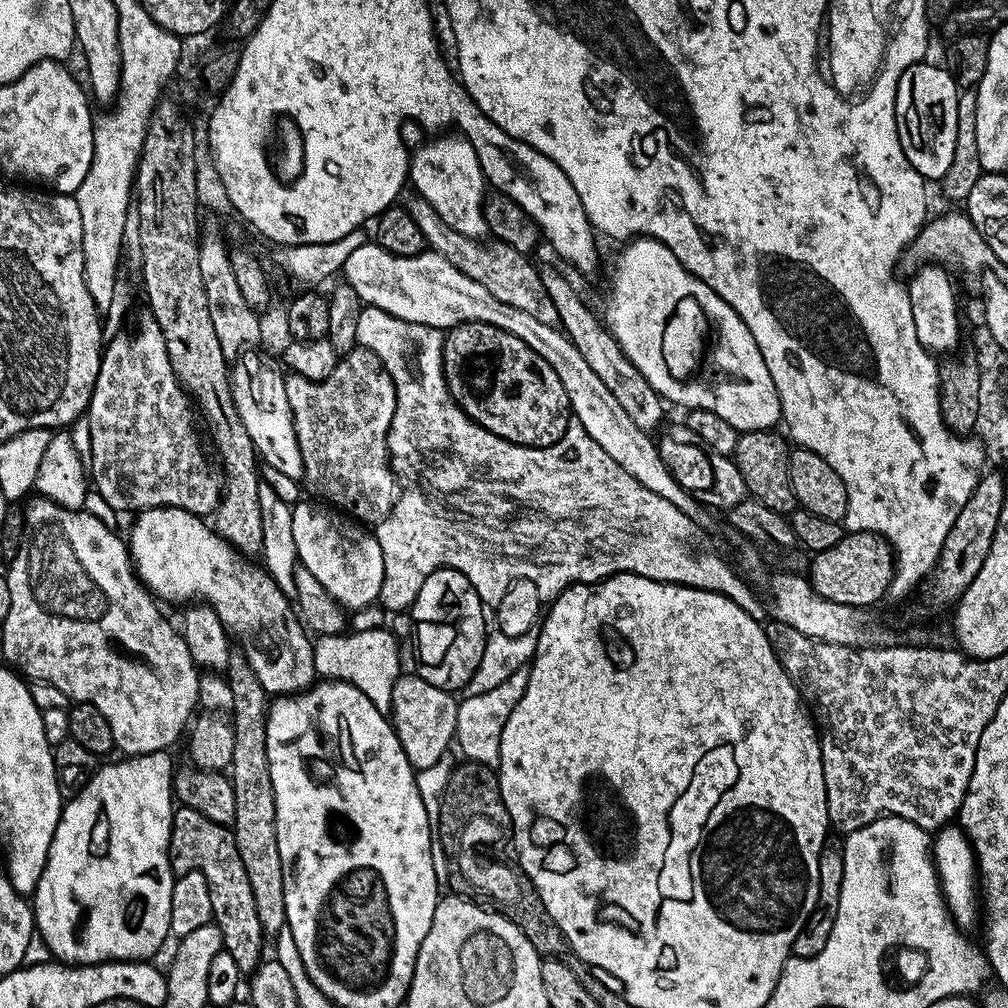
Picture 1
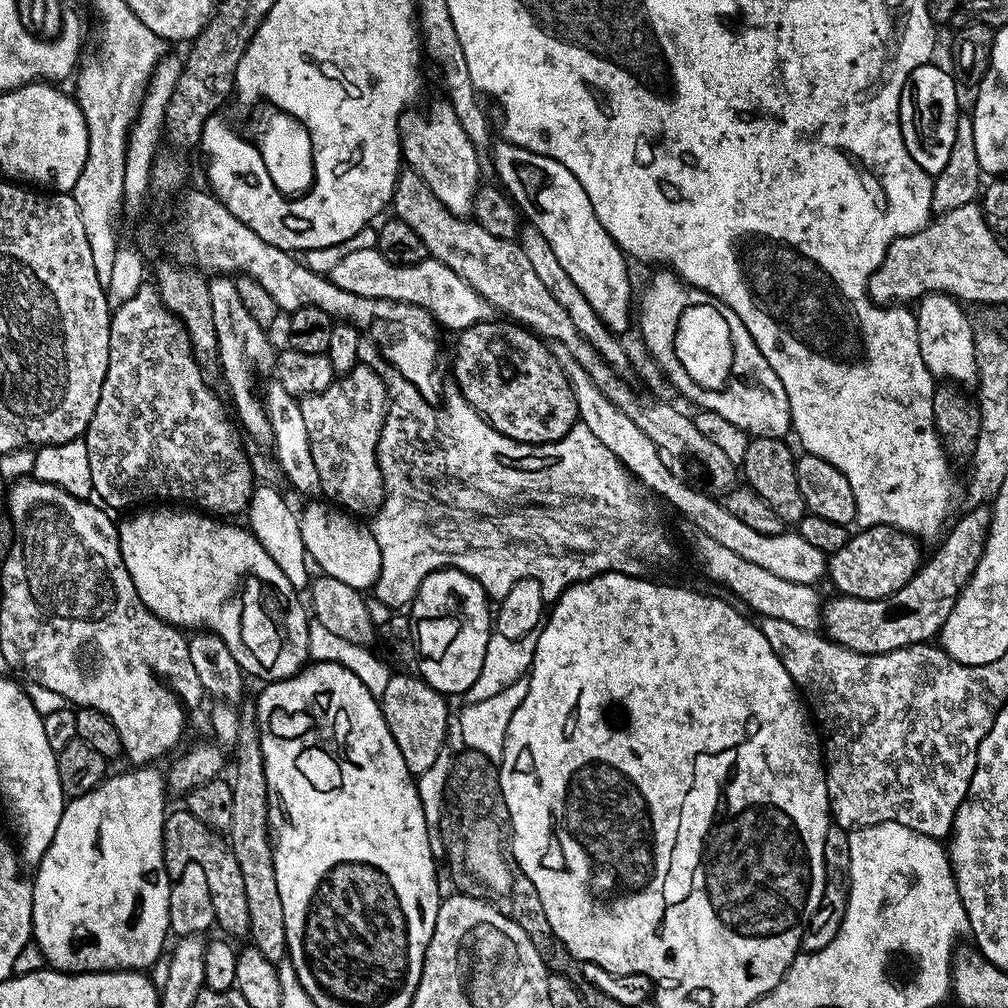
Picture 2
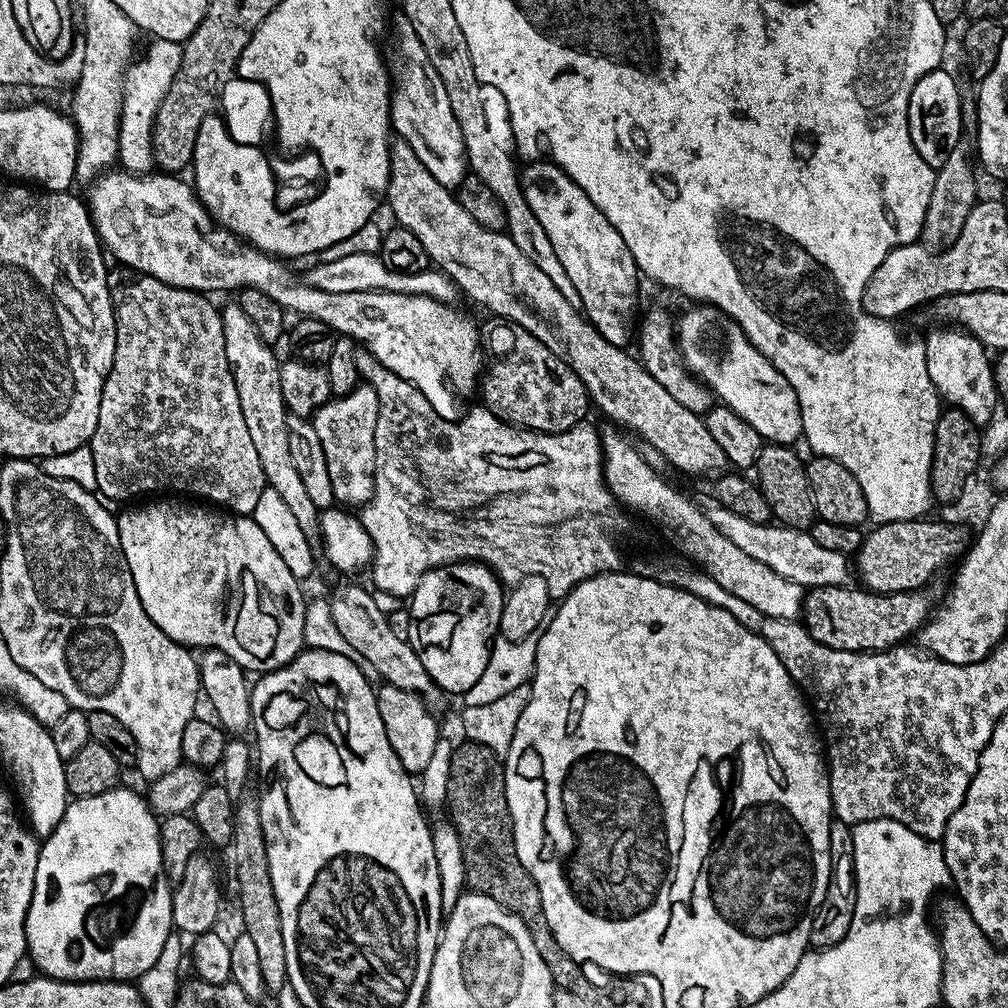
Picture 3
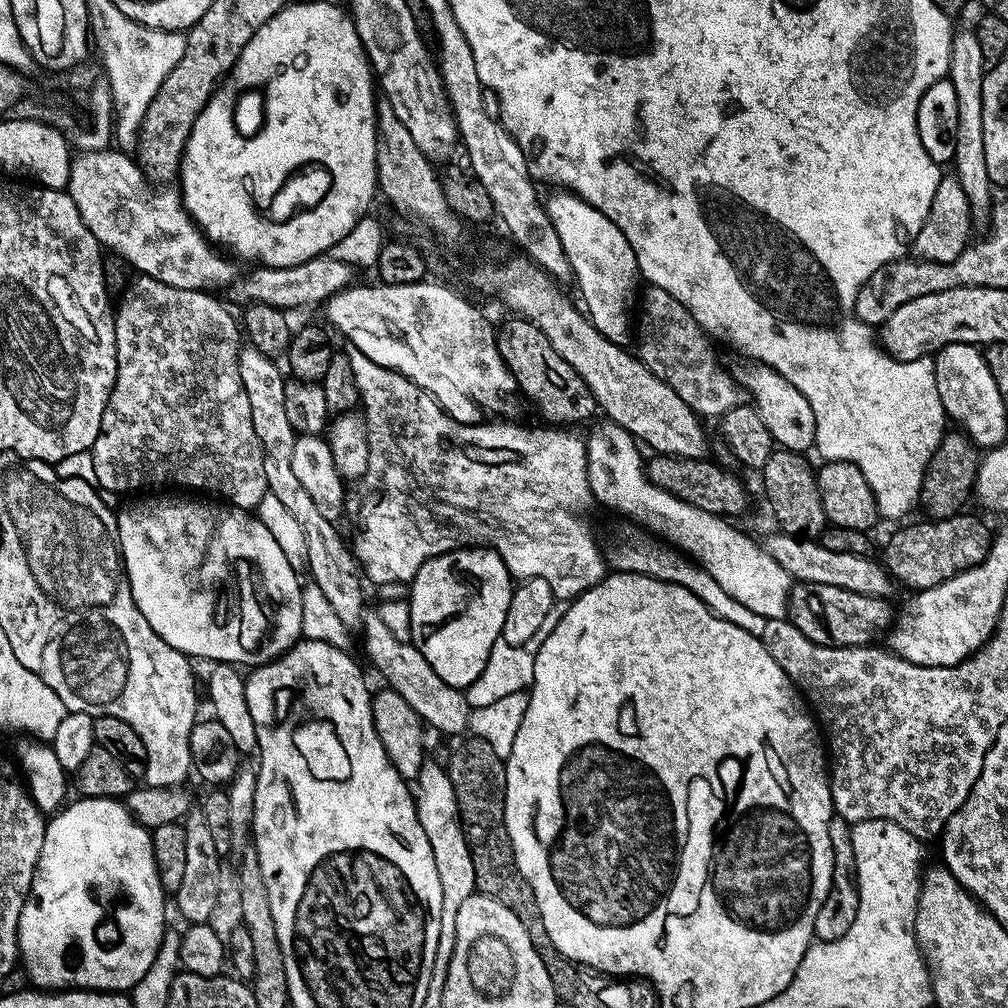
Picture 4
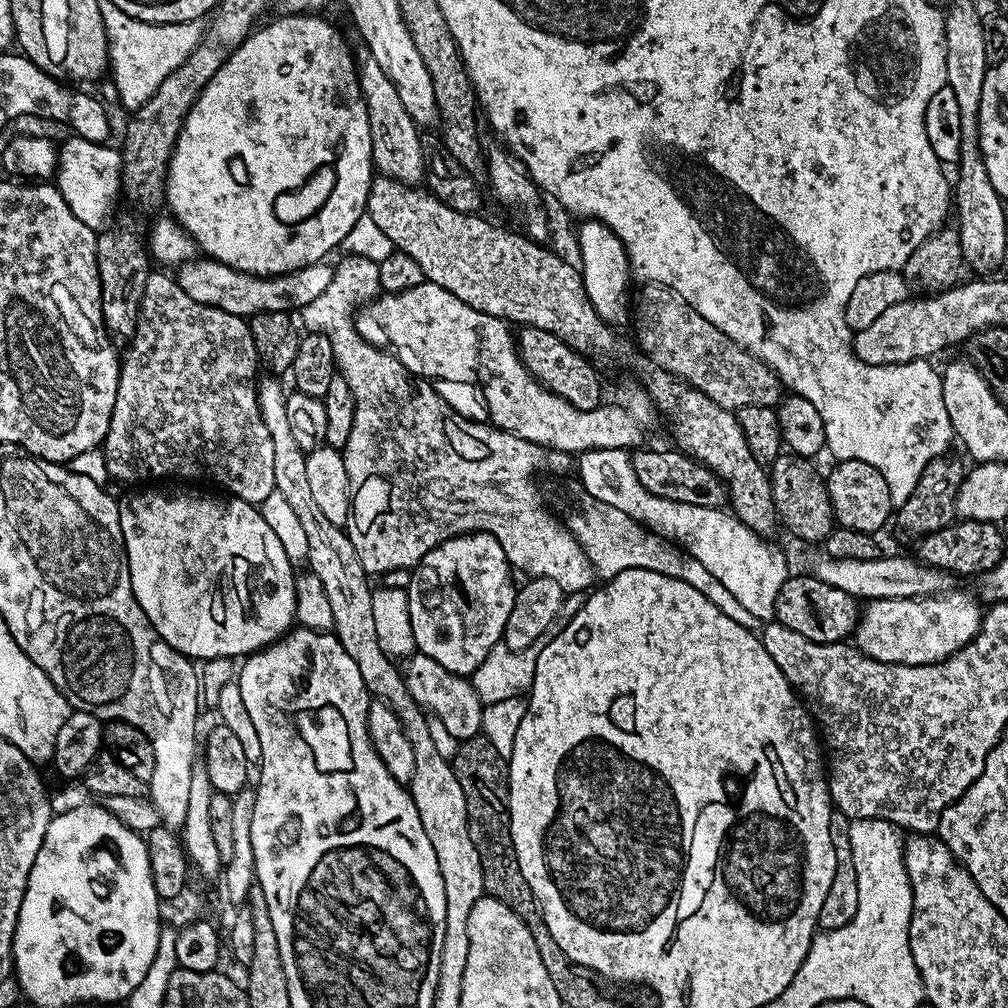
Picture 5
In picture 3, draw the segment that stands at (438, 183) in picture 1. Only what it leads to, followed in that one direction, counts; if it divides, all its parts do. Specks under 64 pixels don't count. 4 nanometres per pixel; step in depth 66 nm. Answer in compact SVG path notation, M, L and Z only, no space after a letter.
M396 14L392 28L396 37L388 52L386 48L386 63L392 81L391 131L405 140L414 154L418 154L422 166L430 170L434 179L442 182L442 186L455 190L469 171L468 155L464 153L462 130L454 119L454 109L442 86L442 78L438 78L422 42L418 42L418 34L414 34L414 26L410 26L404 15Z

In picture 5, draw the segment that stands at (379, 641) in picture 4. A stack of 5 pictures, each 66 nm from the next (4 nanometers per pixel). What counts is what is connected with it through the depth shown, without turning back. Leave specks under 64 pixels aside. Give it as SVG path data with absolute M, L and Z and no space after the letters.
M416 652L407 661L407 664L408 669L405 667L402 675L414 702L418 702L425 713L440 720L444 732L452 735L453 741L469 740L481 735L485 705L481 703L478 694L475 693L469 677L454 674L450 670L446 670L446 666L438 666L438 662L434 662L434 658L421 652Z

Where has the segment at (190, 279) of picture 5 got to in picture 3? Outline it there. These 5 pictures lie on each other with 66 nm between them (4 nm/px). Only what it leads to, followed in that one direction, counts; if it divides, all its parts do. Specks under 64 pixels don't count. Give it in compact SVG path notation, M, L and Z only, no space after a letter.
M371 252L346 254L346 258L334 258L334 262L320 260L309 270L306 283L314 290L326 290L329 294L350 294L351 292L397 292L398 294L422 294L444 304L452 304L458 296L456 284L447 274L429 270L418 274L394 272L380 261L379 255Z

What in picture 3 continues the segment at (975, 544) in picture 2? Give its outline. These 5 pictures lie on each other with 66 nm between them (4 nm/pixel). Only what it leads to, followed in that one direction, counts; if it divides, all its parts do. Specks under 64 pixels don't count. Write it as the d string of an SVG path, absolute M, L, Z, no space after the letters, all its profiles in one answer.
M835 584L805 591L802 623L822 646L847 652L882 652L903 645L907 636L919 633L938 604L928 590L870 592L852 587Z

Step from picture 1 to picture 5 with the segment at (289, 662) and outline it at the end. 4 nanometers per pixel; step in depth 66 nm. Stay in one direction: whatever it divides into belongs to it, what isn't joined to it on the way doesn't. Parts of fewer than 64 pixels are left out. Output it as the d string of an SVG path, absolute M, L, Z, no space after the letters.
M152 486L141 487L144 488L141 492L132 492L125 500L119 501L120 525L122 526L124 549L128 555L128 569L134 598L146 614L152 629L170 647L196 662L216 660L219 656L247 658L258 649L266 647L267 644L273 644L293 627L296 618L297 573L294 571L290 558L286 558L286 550L282 550L282 542L278 542L278 537L274 535L274 530L270 530L266 518L262 518L257 505L234 495L203 496L200 492L163 492L160 488L148 487Z

